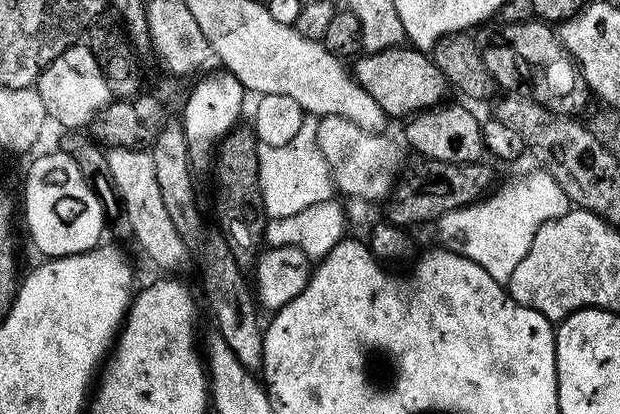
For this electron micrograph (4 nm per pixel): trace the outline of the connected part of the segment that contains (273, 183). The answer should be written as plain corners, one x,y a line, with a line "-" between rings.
303,116
300,131
283,145
258,146
258,174
267,218
296,215
304,208
324,203
335,196
334,177
320,151
317,139
318,117

